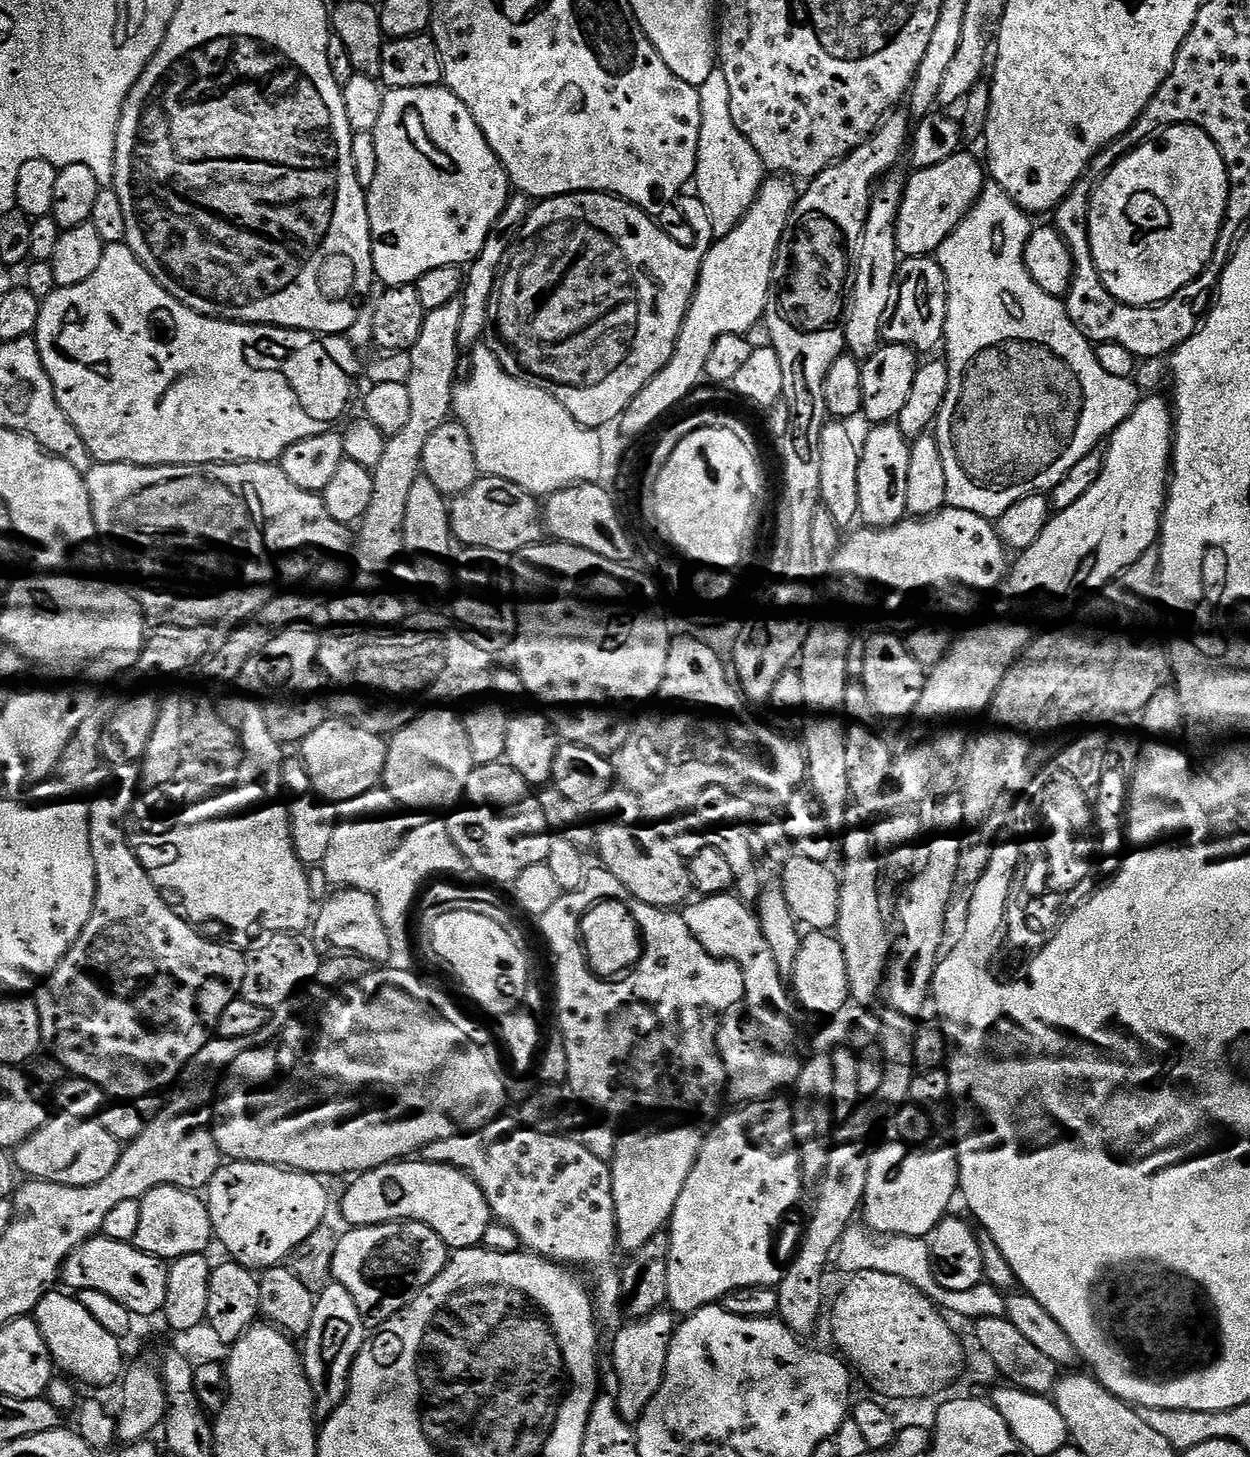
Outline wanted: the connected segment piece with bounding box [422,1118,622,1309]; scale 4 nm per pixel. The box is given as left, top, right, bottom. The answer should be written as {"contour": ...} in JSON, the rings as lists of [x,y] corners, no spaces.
{"contour":[[[497,1118],[492,1120],[484,1125],[484,1127],[477,1128],[474,1132],[462,1132],[458,1136],[442,1138],[438,1142],[430,1142],[422,1149],[423,1159],[430,1161],[432,1164],[449,1164],[455,1168],[461,1168],[482,1190],[482,1194],[490,1206],[493,1217],[495,1217],[499,1223],[510,1226],[510,1230],[518,1236],[521,1245],[523,1245],[527,1251],[534,1252],[536,1255],[542,1256],[546,1260],[552,1260],[555,1264],[571,1266],[576,1270],[589,1268],[589,1270],[592,1271],[593,1278],[596,1279],[596,1288],[594,1287],[595,1307],[597,1309],[618,1307],[619,1304],[622,1304],[622,1293],[620,1290],[620,1272],[618,1271],[618,1264],[616,1268],[618,1241],[616,1238],[616,1203],[614,1202],[614,1194],[612,1193],[614,1172],[610,1167],[609,1161],[603,1160],[602,1158],[594,1158],[594,1154],[590,1154],[590,1150],[586,1150],[586,1146],[582,1146],[579,1139],[573,1138],[571,1135],[555,1134],[556,1136],[551,1136],[553,1134],[551,1131],[524,1127],[519,1119],[504,1119],[505,1118]]]}

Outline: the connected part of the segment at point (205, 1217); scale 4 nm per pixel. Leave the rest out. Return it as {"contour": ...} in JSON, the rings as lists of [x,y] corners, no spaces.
{"contour":[[[158,1186],[150,1190],[140,1199],[142,1206],[142,1219],[138,1221],[138,1234],[134,1241],[138,1250],[156,1257],[161,1262],[171,1262],[189,1256],[190,1254],[204,1254],[209,1250],[208,1243],[213,1243],[212,1223],[208,1213],[208,1205],[203,1199],[200,1200],[195,1191],[186,1188],[175,1188],[174,1186]]]}

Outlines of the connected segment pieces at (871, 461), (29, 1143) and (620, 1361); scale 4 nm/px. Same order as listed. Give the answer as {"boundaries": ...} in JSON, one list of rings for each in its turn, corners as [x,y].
{"boundaries":[[[[895,423],[875,425],[865,440],[862,440],[860,461],[858,462],[858,517],[861,525],[870,528],[893,528],[908,516],[906,506],[906,478],[910,471],[910,450],[912,449],[909,437],[902,434],[902,430]]],[[[63,1114],[53,1115],[30,1138],[26,1138],[14,1149],[14,1164],[25,1172],[28,1180],[45,1180],[71,1188],[88,1188],[102,1182],[118,1162],[122,1145],[95,1119],[69,1120]]],[[[657,1310],[648,1316],[636,1318],[633,1324],[626,1325],[617,1334],[612,1344],[612,1368],[616,1371],[616,1384],[620,1387],[620,1392],[615,1393],[616,1405],[624,1421],[639,1421],[654,1394],[658,1394],[664,1381],[666,1358],[676,1325],[677,1321],[671,1311]]]]}

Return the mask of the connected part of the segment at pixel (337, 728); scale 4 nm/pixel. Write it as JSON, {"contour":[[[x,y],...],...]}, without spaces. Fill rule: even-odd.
{"contour":[[[344,718],[325,719],[298,748],[310,774],[312,792],[322,800],[330,800],[339,806],[345,800],[353,800],[362,794],[371,792],[384,779],[388,740],[379,732],[360,728]]]}

